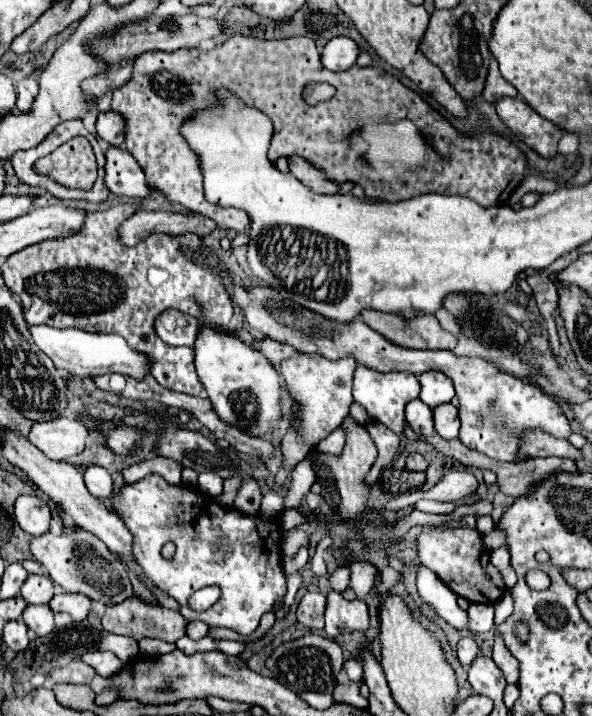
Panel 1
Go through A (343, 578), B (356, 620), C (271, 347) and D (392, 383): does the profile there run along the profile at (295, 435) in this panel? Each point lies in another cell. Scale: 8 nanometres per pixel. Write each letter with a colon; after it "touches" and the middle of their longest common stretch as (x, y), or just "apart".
A: apart
B: apart
C: touches (287, 357)
D: touches (352, 383)

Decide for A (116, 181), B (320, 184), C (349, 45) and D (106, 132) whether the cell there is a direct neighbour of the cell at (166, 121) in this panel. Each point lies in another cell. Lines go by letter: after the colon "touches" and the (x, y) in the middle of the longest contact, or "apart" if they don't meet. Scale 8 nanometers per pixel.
A: touches (139, 165)
B: touches (319, 169)
C: touches (332, 70)
D: touches (125, 124)

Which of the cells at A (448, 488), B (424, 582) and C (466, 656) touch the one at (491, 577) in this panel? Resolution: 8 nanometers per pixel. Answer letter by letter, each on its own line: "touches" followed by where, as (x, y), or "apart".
A: apart
B: touches (439, 578)
C: apart

